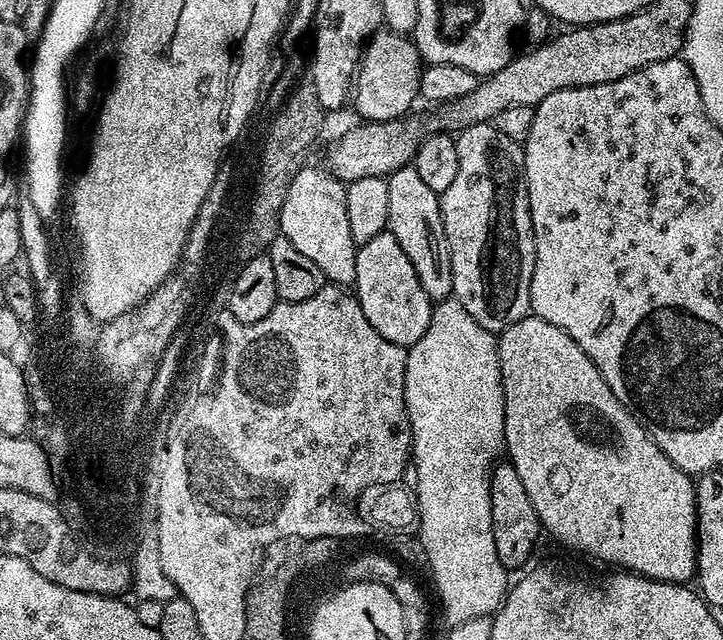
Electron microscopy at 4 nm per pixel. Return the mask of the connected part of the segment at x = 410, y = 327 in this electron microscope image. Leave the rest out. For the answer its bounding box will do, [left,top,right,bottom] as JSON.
[354,230,434,349]

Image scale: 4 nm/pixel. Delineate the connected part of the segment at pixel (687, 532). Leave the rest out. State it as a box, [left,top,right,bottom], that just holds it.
[498,314,696,584]

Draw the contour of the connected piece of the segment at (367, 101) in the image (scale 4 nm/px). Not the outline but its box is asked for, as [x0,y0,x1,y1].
[354,30,422,122]

